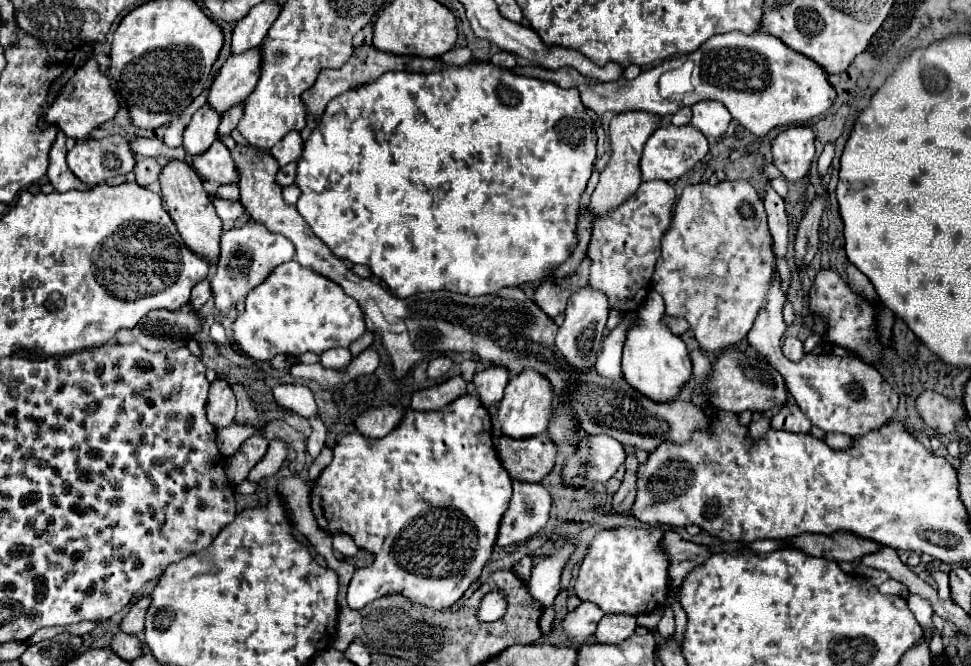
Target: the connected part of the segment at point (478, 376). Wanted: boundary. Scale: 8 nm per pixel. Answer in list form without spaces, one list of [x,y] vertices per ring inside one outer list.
[[[490,366],[482,372],[476,372],[472,382],[476,386],[476,392],[478,392],[484,408],[490,408],[492,404],[498,404],[502,400],[504,386],[508,384],[508,370],[498,368],[498,366]]]

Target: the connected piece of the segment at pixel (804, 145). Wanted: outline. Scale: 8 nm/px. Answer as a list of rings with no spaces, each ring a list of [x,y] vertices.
[[[790,126],[772,142],[772,164],[788,182],[802,180],[814,162],[814,132],[808,126]]]

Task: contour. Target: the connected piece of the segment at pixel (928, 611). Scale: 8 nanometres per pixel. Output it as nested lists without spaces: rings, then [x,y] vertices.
[[[911,594],[907,600],[908,607],[910,608],[911,612],[914,614],[918,623],[923,626],[924,637],[929,645],[932,630],[934,628],[934,624],[931,619],[934,614],[933,609],[929,601],[921,598],[920,596],[914,596],[914,594]]]

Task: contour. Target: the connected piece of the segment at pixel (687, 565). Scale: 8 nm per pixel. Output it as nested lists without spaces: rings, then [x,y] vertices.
[[[670,528],[664,534],[664,546],[670,554],[670,582],[672,586],[680,586],[684,582],[684,576],[702,564],[702,560],[708,560],[712,556],[710,546],[702,546],[696,542],[686,542],[680,538],[680,534]]]

